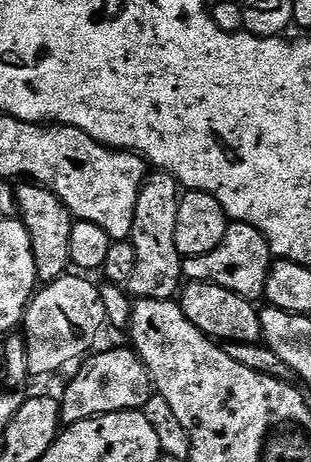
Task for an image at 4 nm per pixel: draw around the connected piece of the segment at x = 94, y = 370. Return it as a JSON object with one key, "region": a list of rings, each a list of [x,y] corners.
{"region":[[[124,346],[111,348],[108,352],[98,352],[78,365],[79,373],[68,382],[67,389],[64,390],[63,396],[61,395],[59,418],[64,425],[76,424],[91,416],[104,416],[110,412],[138,412],[145,406],[145,402],[149,402],[153,394],[149,370],[134,348]]]}

